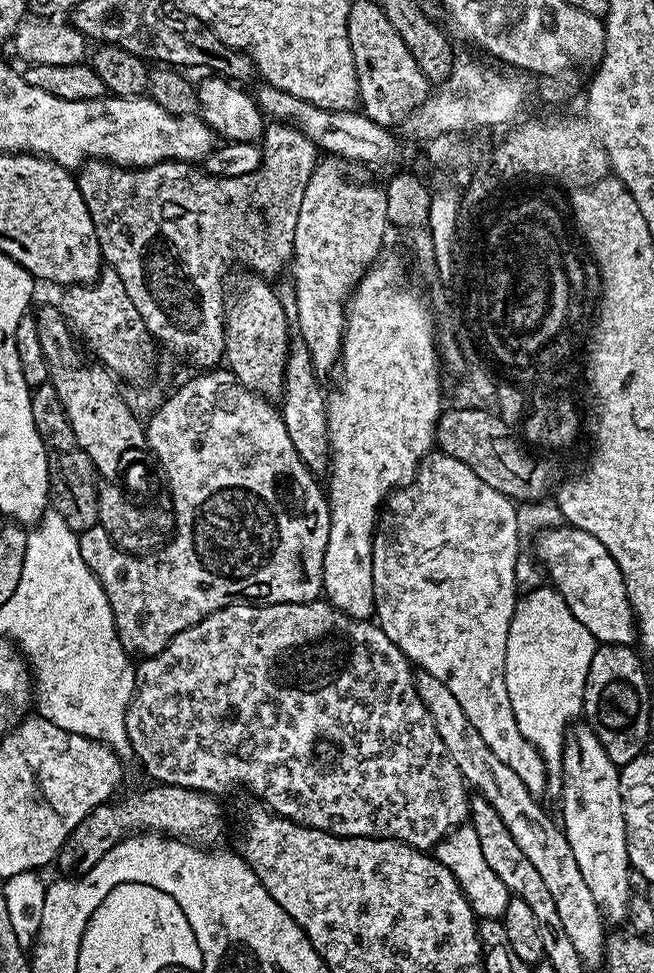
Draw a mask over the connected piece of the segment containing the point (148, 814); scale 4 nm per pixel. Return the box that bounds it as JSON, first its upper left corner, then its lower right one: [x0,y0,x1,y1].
[54,783,224,878]

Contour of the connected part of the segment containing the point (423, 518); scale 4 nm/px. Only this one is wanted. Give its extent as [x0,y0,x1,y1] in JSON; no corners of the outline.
[372,450,548,798]

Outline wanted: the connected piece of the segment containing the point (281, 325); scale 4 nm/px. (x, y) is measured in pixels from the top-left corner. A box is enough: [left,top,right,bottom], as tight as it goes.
[224,274,290,398]

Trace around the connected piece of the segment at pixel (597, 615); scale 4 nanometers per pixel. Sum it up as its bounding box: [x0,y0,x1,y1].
[534,526,637,645]

